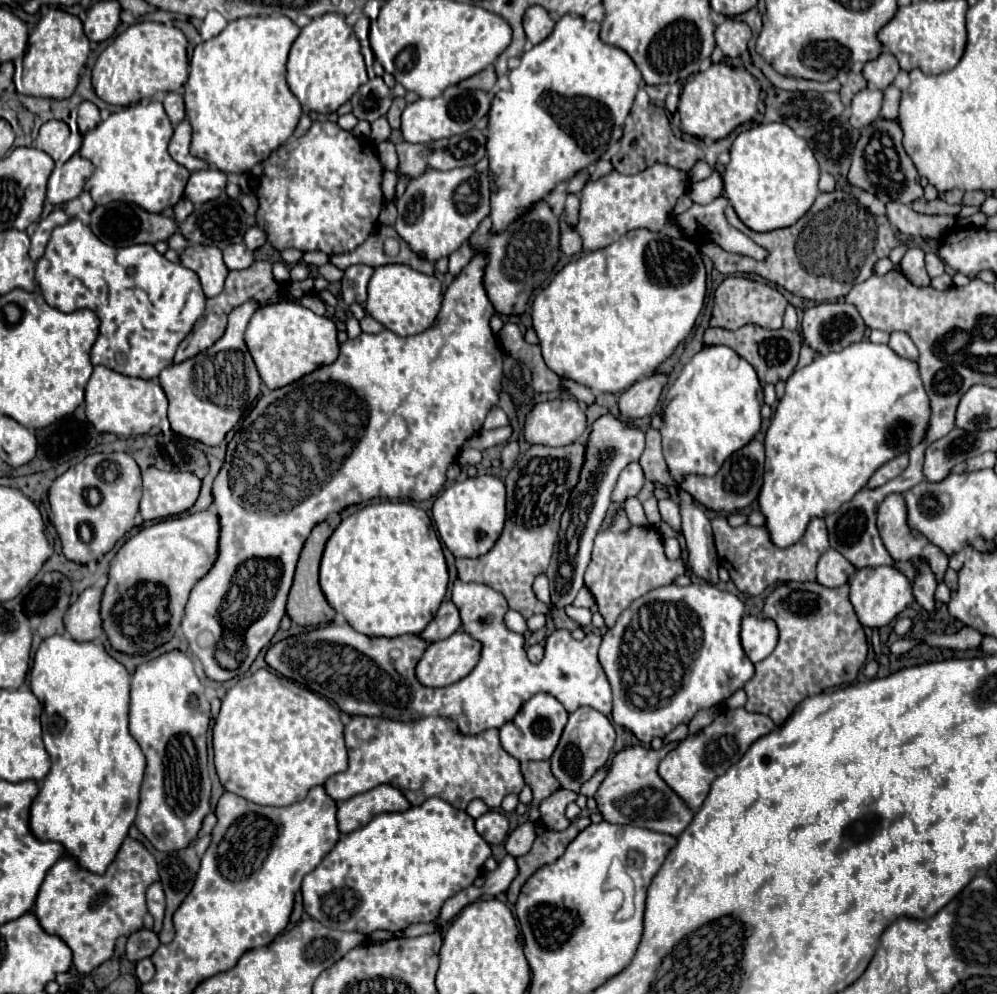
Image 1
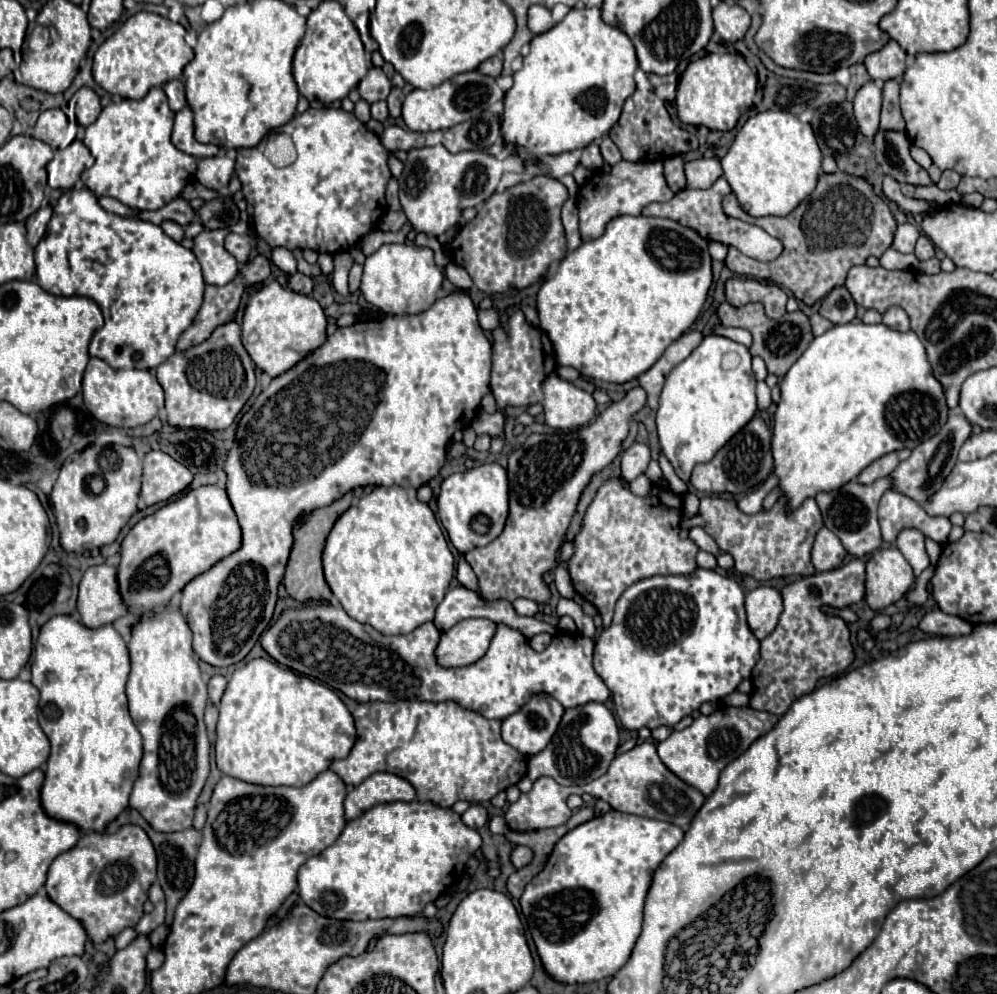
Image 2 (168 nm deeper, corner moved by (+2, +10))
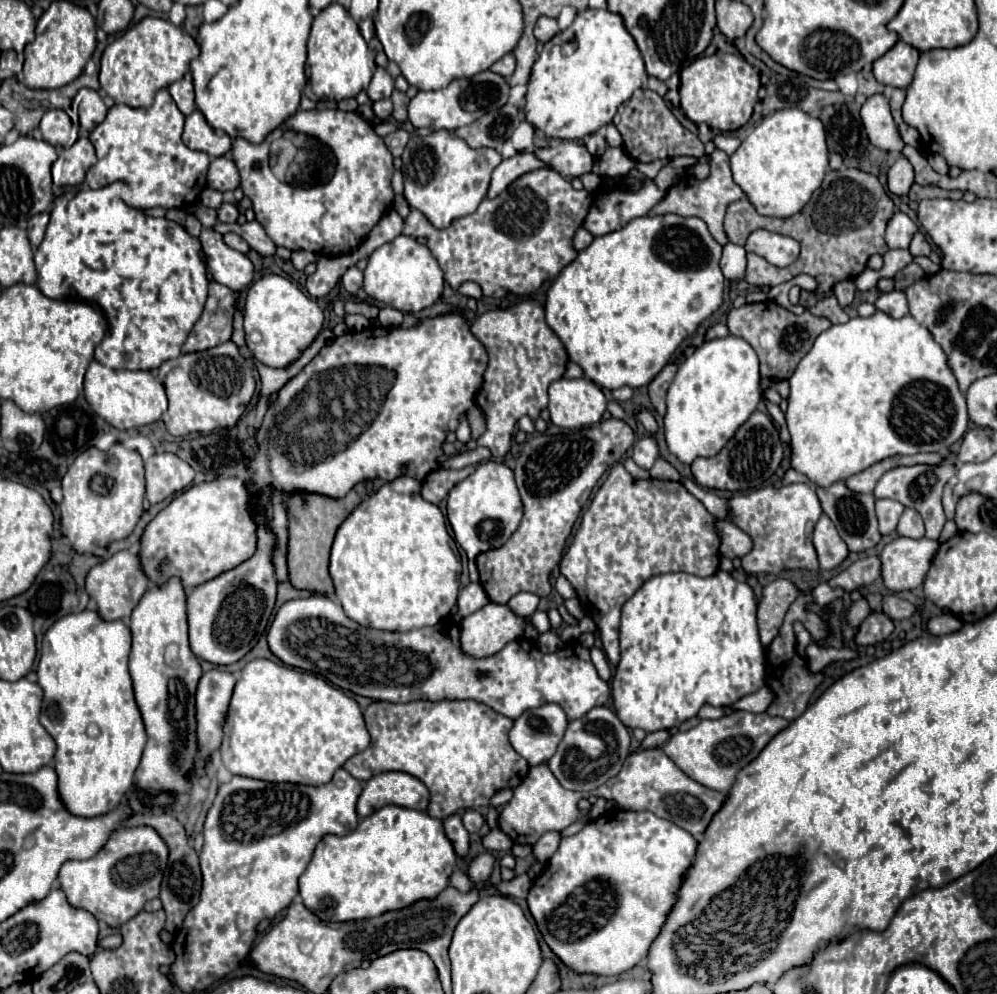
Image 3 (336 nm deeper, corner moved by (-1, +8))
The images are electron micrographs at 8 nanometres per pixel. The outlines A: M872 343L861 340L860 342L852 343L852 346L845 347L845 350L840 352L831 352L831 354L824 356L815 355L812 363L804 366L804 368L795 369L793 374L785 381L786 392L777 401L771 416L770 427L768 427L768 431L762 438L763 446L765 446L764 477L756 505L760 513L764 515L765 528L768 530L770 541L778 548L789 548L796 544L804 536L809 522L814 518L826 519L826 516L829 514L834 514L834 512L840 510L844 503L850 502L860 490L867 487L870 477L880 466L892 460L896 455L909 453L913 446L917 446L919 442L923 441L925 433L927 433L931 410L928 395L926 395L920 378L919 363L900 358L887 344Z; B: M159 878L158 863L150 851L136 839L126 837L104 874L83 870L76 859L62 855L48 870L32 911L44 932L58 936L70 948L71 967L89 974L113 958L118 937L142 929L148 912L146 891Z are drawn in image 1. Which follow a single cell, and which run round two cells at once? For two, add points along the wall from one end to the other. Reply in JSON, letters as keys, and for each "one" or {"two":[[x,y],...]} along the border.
{"A":"one","B":"one"}

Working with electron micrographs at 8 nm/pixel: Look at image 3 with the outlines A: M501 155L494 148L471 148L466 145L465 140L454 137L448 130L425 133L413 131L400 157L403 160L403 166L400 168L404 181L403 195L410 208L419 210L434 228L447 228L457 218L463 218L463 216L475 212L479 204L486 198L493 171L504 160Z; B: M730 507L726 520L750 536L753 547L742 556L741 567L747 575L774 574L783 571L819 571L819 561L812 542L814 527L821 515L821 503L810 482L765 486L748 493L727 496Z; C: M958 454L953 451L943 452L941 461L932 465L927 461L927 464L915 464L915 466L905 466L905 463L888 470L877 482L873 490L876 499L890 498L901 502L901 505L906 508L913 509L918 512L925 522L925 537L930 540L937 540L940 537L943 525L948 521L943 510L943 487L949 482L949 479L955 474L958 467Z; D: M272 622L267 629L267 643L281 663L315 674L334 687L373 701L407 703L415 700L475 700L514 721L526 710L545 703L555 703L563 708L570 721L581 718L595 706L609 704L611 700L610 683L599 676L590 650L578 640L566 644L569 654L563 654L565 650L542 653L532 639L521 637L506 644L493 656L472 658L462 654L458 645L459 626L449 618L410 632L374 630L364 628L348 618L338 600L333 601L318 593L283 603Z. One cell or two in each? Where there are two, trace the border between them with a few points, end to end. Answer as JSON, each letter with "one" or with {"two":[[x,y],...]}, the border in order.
{"A":"one","B":"one","C":"one","D":"one"}

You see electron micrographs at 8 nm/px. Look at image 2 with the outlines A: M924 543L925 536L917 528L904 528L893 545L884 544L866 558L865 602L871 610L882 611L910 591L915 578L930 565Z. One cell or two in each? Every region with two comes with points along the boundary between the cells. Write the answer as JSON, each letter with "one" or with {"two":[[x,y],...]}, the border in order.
{"A":{"two":[[894,543],[895,547],[912,568],[915,577]]}}

